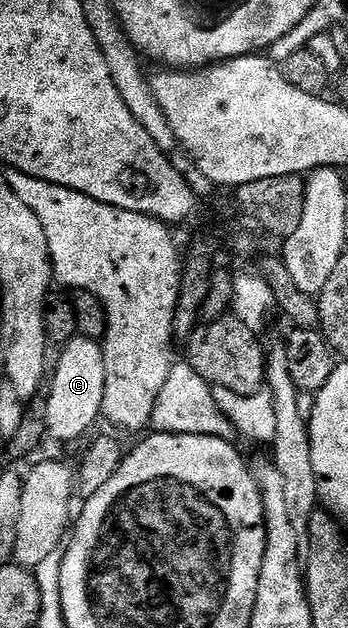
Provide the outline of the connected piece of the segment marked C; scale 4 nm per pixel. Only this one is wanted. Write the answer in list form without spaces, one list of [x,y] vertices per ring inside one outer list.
[[[78,336],[60,347],[51,381],[47,386],[46,428],[48,437],[57,442],[73,442],[81,438],[102,417],[103,388],[105,387],[105,351],[100,341]]]

